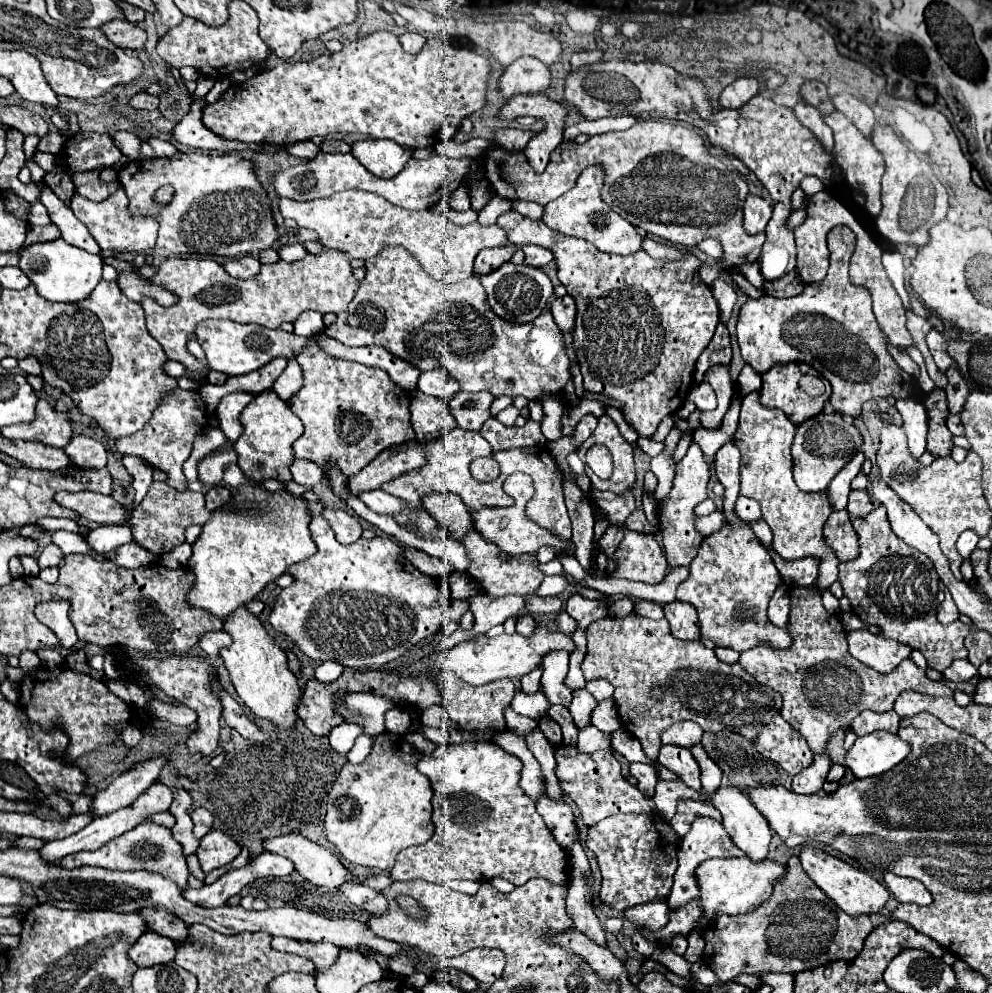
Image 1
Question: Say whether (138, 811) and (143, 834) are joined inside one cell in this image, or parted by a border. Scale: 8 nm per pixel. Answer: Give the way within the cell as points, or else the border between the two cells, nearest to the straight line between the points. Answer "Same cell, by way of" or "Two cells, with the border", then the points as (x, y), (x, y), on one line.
Two cells, with the border (67, 857), (78, 851), (95, 851), (112, 841), (112, 839), (121, 837), (124, 833), (129, 833), (138, 825), (151, 820)

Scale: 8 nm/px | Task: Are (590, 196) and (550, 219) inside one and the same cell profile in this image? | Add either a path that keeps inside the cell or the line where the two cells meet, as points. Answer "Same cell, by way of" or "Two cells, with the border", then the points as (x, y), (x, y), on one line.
Same cell, by way of (590, 201)

